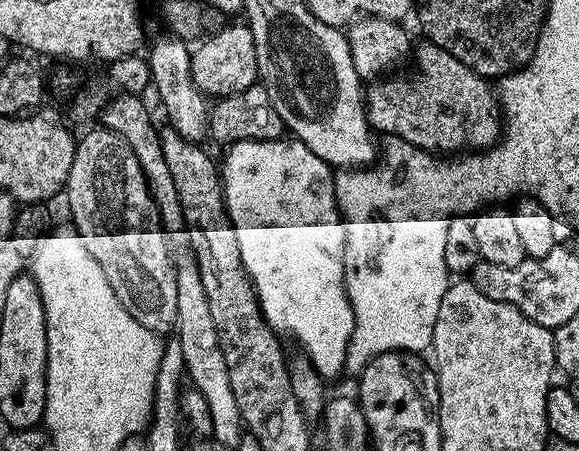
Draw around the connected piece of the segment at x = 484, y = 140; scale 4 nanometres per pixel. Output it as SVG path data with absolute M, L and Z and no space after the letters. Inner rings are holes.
M422 43L419 49L417 46L416 57L417 53L418 74L411 81L383 80L365 90L366 118L370 128L379 134L404 139L417 149L435 155L485 151L497 145L504 118L491 82L464 67L464 63L460 63L456 55L448 55L444 47Z

